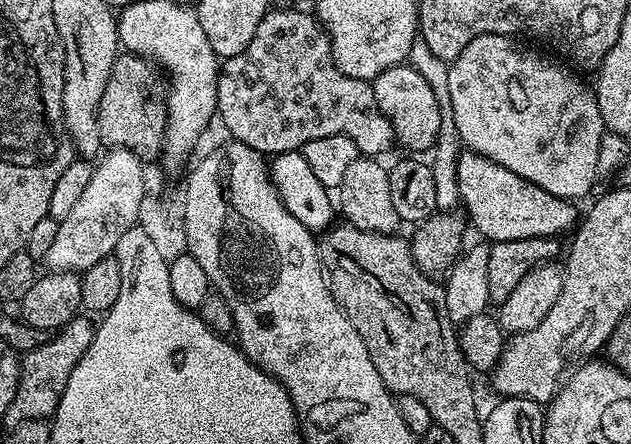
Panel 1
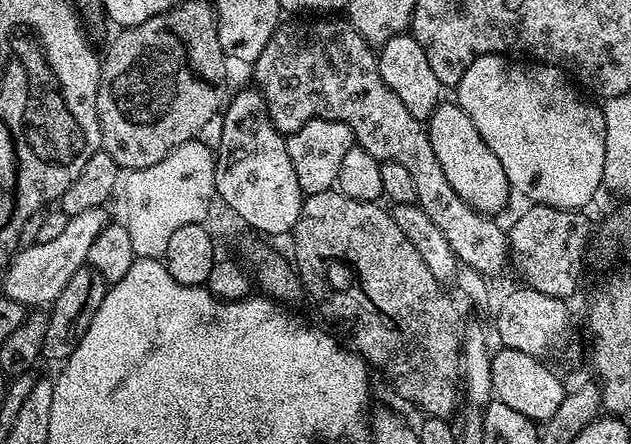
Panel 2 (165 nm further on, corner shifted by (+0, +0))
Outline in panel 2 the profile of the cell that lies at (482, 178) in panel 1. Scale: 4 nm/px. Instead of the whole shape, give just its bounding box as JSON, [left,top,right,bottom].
[426,102,510,214]

